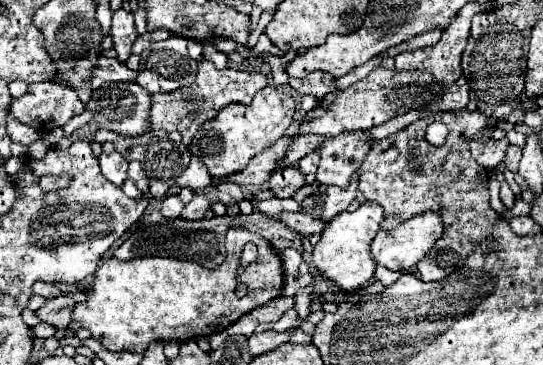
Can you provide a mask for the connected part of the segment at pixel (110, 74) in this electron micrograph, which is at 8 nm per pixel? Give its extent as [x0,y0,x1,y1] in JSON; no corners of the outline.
[89,57,137,91]

